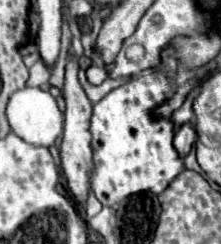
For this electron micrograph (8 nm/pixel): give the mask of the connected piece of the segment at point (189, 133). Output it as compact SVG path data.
M184 124L184 126L176 132L176 136L174 136L174 150L178 152L180 158L184 158L184 156L190 152L190 148L194 146L194 142L196 142L194 126L192 126L192 124Z

